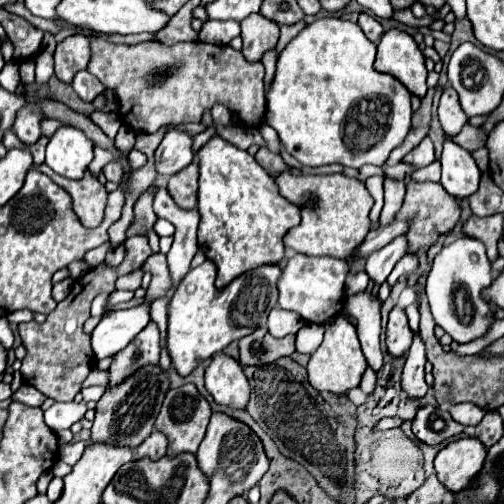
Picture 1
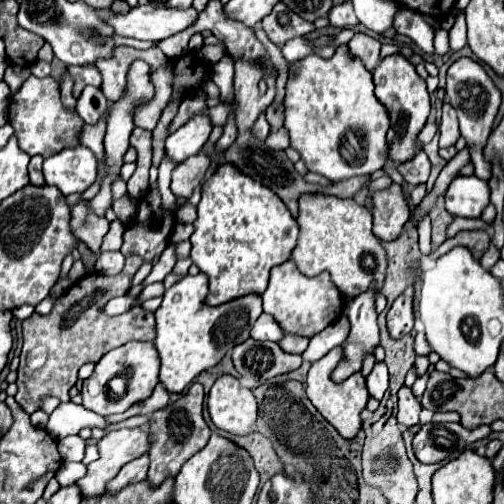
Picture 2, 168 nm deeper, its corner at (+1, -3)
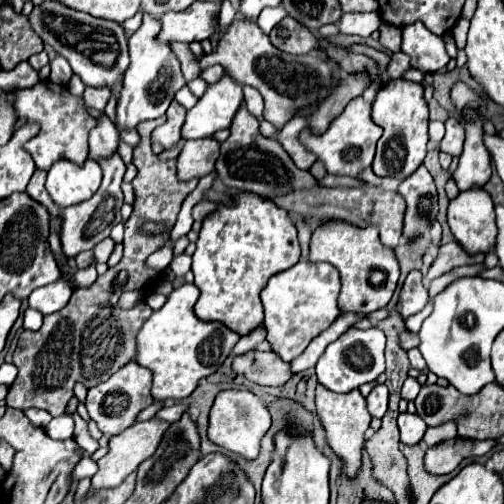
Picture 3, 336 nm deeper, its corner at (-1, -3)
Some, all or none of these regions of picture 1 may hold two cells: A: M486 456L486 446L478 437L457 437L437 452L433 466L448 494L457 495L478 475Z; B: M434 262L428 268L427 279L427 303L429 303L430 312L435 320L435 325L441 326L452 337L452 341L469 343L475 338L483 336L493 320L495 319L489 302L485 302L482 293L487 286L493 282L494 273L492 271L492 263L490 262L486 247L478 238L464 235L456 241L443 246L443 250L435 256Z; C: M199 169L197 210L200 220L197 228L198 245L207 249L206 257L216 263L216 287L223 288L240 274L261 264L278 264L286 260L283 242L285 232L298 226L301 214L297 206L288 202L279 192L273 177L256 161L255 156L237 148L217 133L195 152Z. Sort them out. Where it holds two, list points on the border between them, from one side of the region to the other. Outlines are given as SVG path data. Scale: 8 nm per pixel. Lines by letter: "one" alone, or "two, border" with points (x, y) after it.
A: one
B: one
C: one

